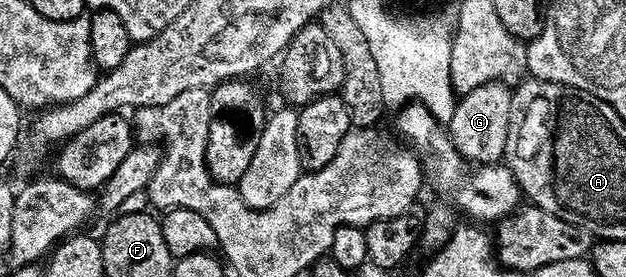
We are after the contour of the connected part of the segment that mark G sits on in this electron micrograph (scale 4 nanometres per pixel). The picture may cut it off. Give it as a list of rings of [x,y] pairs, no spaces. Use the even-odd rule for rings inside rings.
[[[497,81],[472,91],[455,104],[454,114],[448,123],[448,132],[450,142],[456,147],[463,162],[470,164],[471,161],[471,166],[474,167],[502,165],[505,162],[508,131],[515,116],[514,97],[510,93],[513,93],[511,86],[501,85]]]

